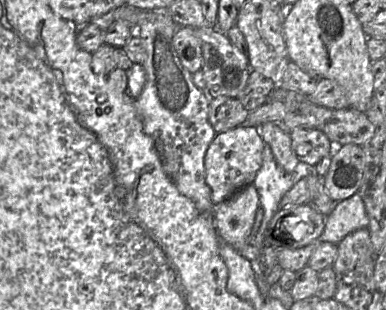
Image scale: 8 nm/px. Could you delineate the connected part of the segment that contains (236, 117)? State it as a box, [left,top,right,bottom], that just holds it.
[208,96,249,133]

